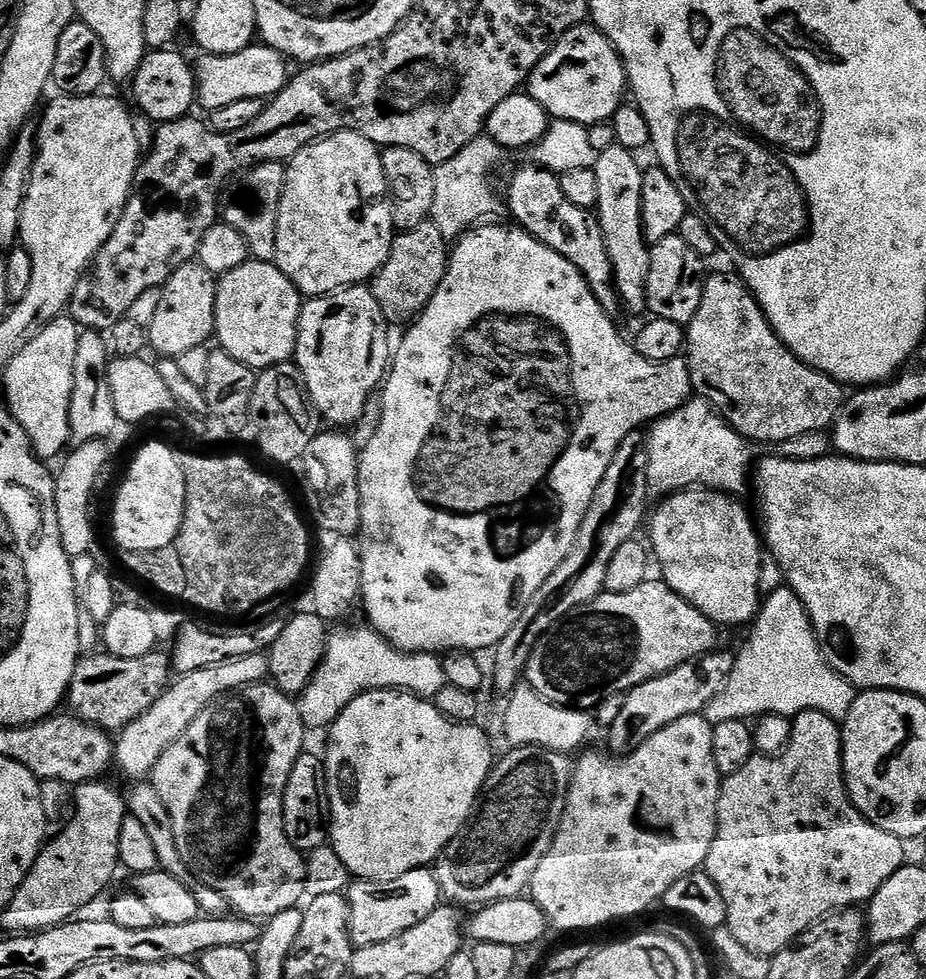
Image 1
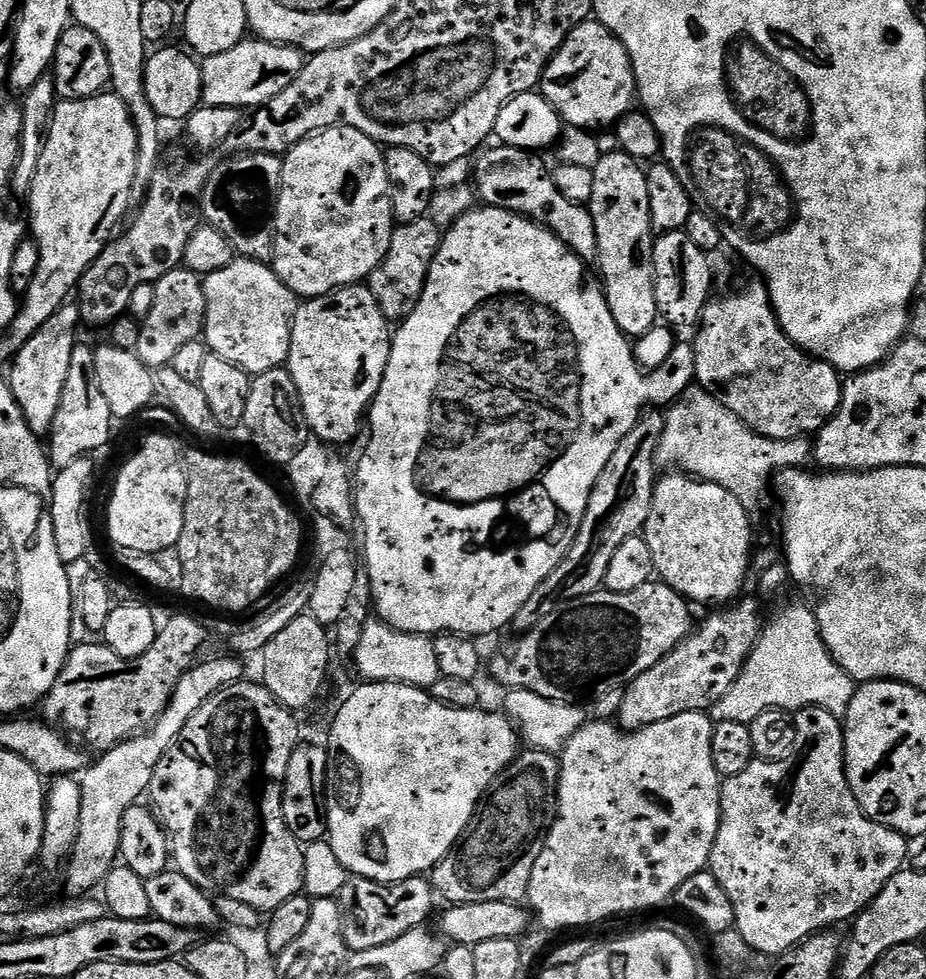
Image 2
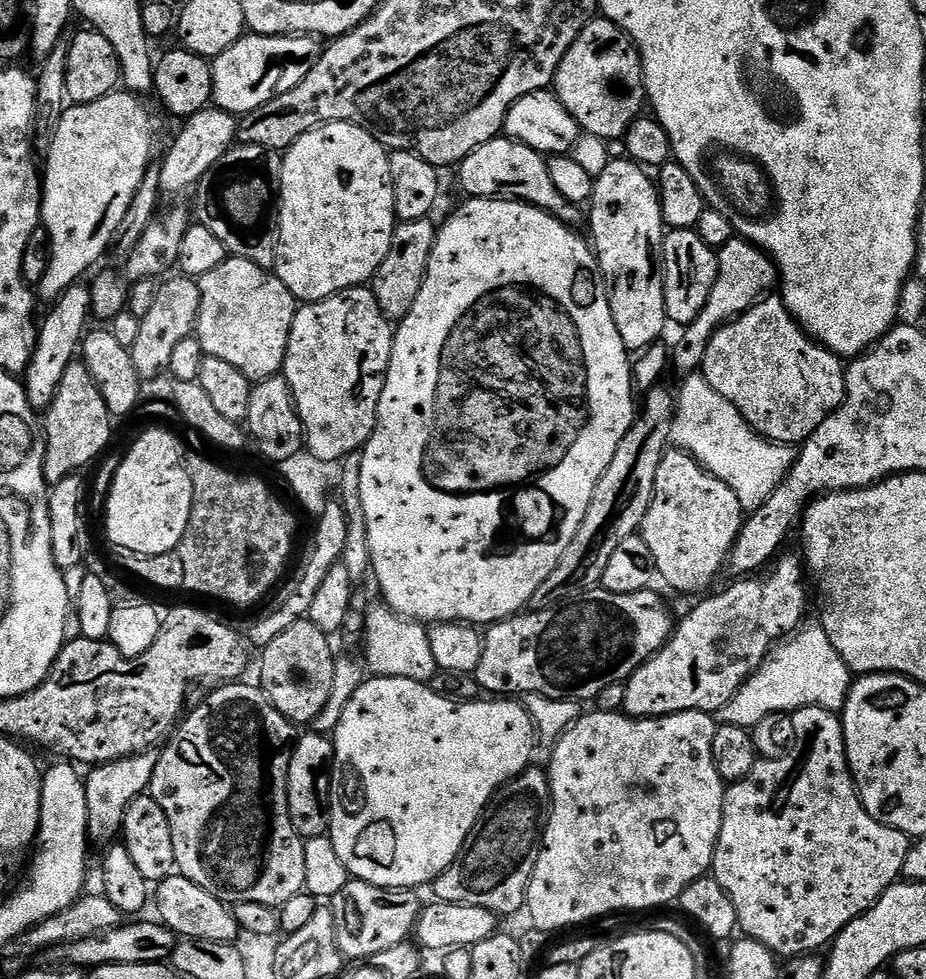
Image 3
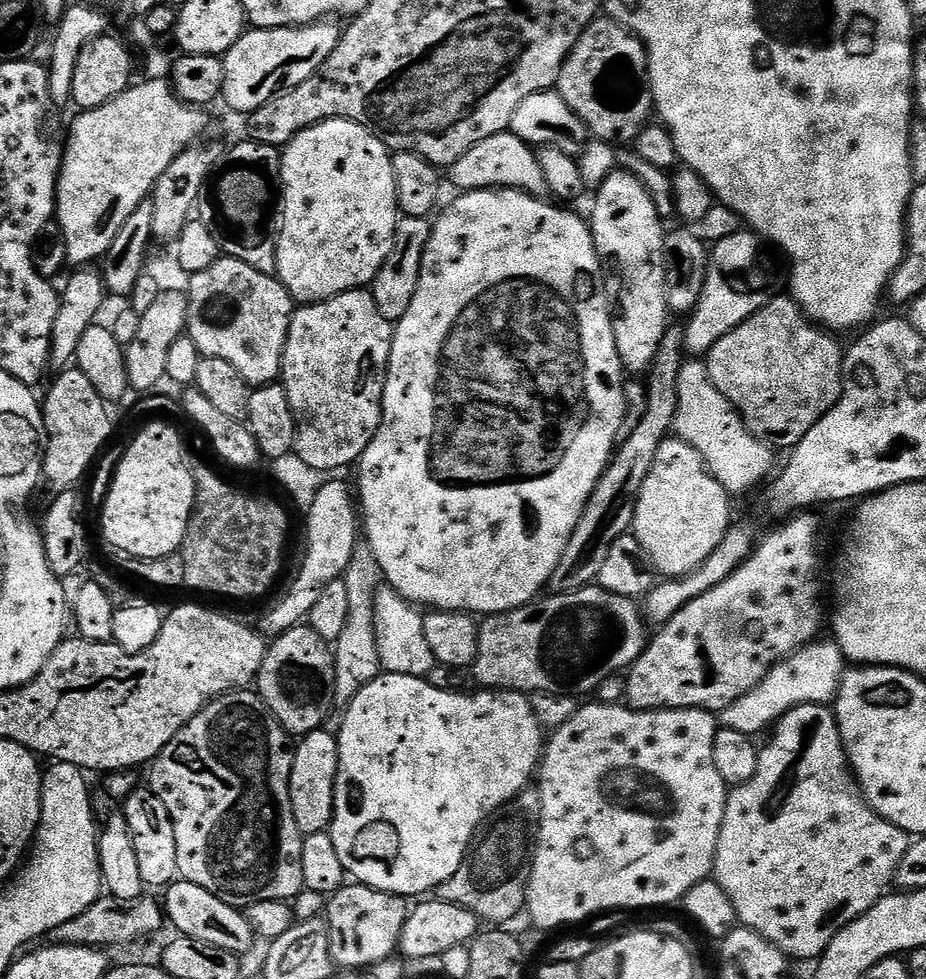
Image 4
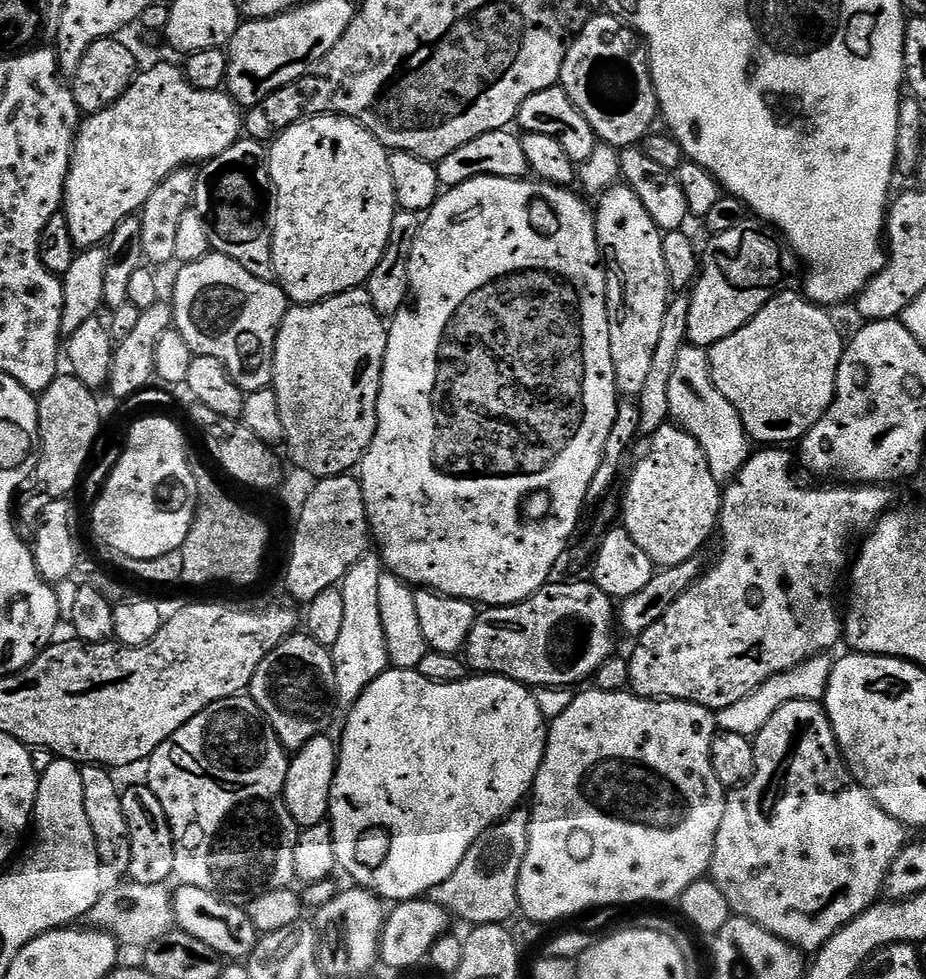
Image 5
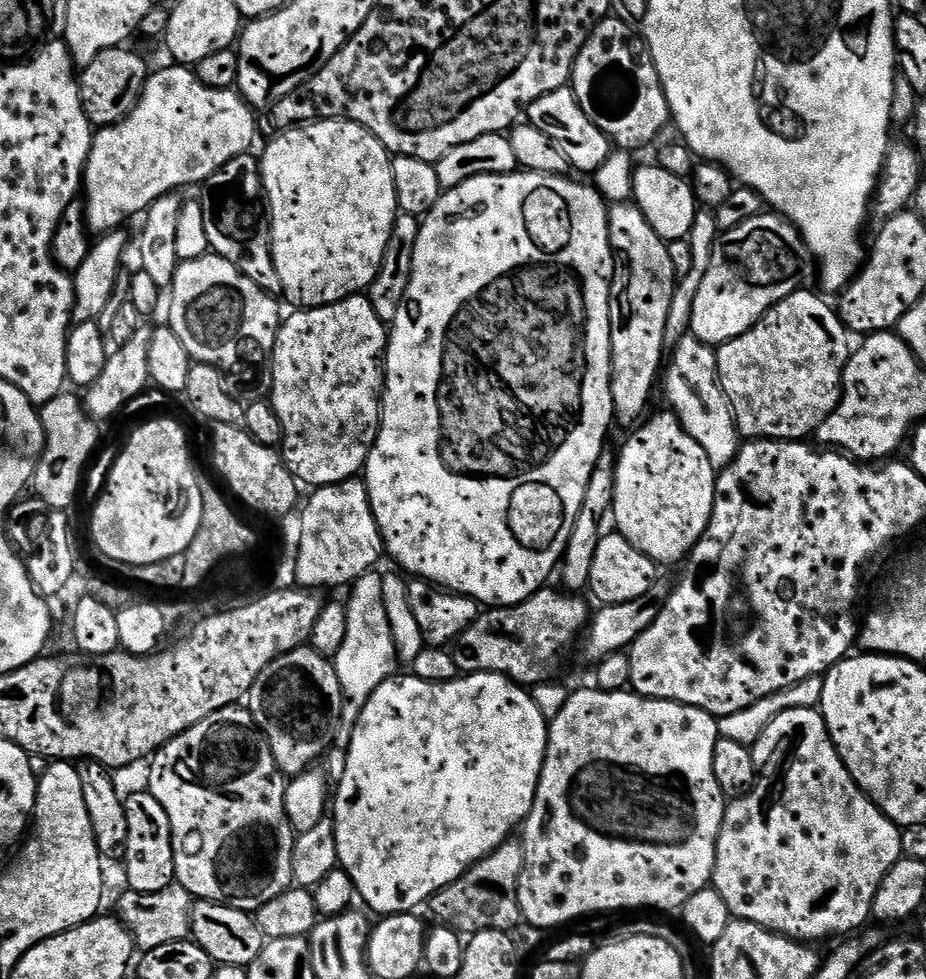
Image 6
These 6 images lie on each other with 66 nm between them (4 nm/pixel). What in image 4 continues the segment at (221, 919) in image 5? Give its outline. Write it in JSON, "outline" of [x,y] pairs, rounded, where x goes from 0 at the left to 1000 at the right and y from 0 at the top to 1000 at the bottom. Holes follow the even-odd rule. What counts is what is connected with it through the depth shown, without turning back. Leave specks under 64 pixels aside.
{"outline":[[[198,897],[183,903],[176,915],[175,931],[180,943],[186,943],[193,955],[256,974],[263,973],[271,967],[274,961],[272,947],[254,922],[235,917],[227,913],[227,909],[218,909],[218,905],[210,905],[210,901]]]}

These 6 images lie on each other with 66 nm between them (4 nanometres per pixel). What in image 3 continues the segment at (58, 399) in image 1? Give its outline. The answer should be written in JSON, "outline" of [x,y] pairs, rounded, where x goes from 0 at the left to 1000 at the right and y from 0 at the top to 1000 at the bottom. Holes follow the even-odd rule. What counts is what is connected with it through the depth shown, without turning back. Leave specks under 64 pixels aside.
{"outline":[[[91,288],[76,291],[69,301],[59,307],[57,315],[60,316],[49,325],[48,331],[45,327],[42,332],[39,356],[29,380],[24,384],[26,400],[40,419],[51,419],[56,414],[56,408],[63,402],[63,394],[67,390],[67,382],[71,382],[71,374],[76,374],[83,367],[89,340],[92,338],[91,330],[97,327],[99,317],[98,293]]]}

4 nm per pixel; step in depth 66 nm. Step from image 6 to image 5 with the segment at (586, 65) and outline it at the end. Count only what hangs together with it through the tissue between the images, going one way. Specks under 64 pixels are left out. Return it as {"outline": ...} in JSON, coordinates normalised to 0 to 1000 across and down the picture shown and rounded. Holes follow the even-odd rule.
{"outline":[[[660,14],[648,15],[640,15],[639,19],[633,22],[633,27],[613,49],[604,89],[608,90],[616,104],[620,104],[629,121],[637,125],[637,129],[644,134],[645,144],[666,153],[685,151],[705,134],[704,126],[711,123],[708,89],[700,66],[700,51],[694,40],[674,21]]]}

